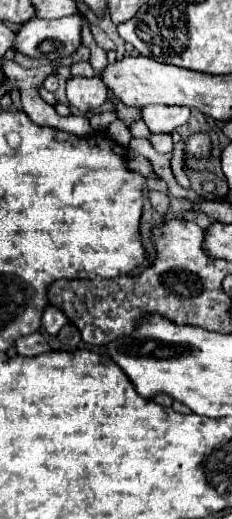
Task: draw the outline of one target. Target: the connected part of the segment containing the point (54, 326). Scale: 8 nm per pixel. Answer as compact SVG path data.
M52 305L44 311L44 327L46 327L46 332L50 335L57 335L68 322L66 315L60 309L52 307Z

